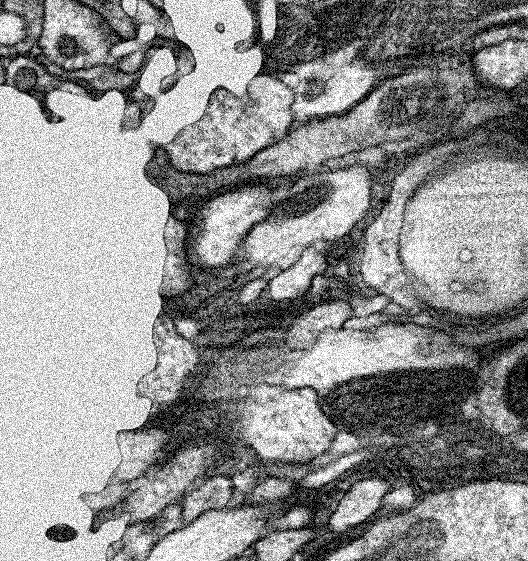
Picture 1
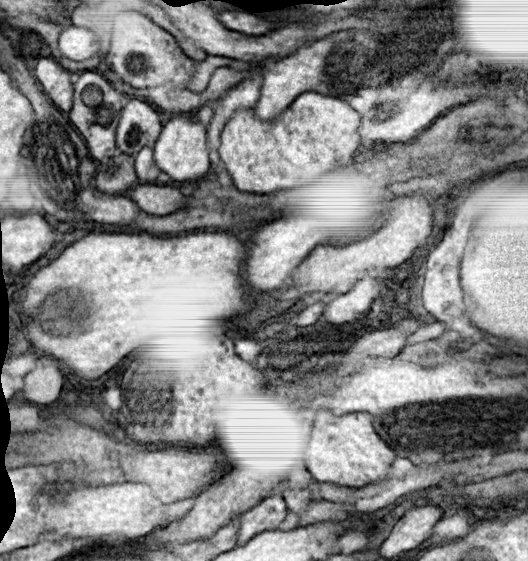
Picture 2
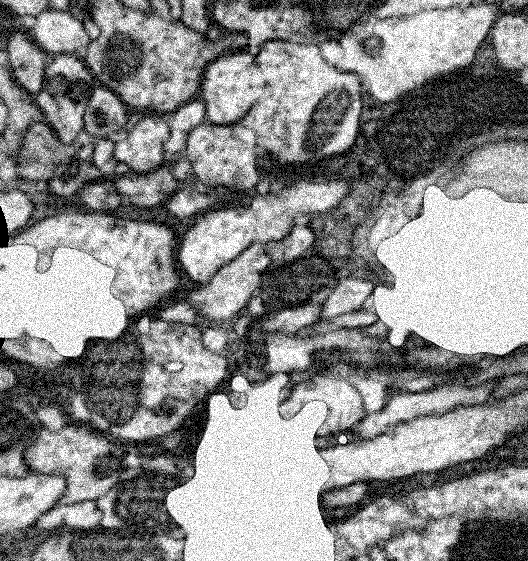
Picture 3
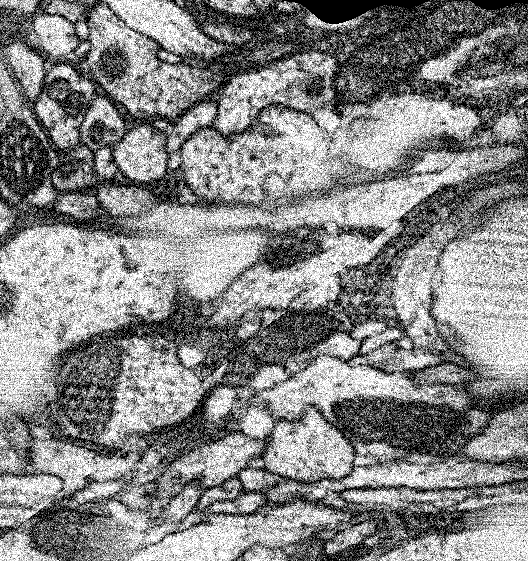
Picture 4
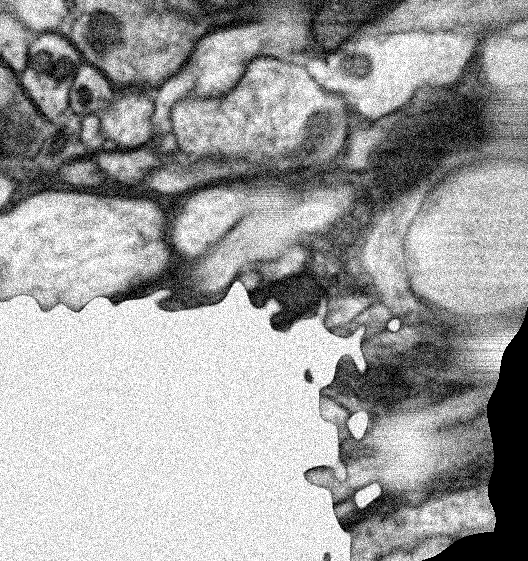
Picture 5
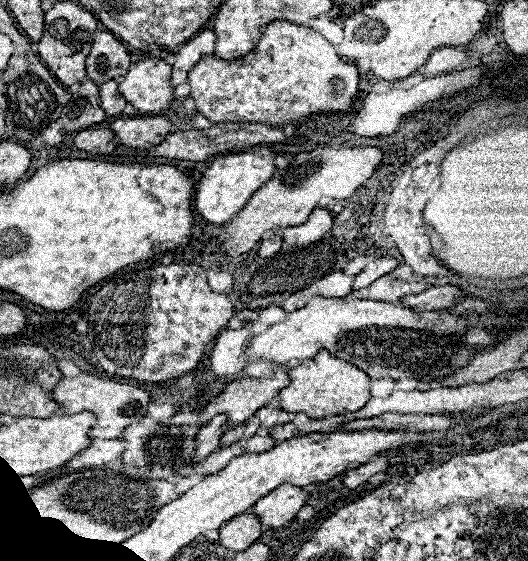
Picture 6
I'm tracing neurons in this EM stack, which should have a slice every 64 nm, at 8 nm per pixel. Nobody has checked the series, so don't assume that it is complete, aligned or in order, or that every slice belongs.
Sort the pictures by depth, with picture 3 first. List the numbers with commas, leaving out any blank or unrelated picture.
3, 5, 6, 4, 2, 1

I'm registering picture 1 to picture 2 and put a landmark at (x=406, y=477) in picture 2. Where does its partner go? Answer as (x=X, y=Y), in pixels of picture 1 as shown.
(x=351, y=451)

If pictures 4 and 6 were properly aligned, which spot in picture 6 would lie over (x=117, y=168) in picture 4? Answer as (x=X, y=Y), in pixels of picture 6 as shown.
(x=127, y=99)

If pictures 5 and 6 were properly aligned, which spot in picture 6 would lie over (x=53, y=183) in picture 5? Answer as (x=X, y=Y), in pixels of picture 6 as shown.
(x=71, y=151)

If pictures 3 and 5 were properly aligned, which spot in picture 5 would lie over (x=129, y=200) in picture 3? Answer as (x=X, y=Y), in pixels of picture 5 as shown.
(x=114, y=178)

